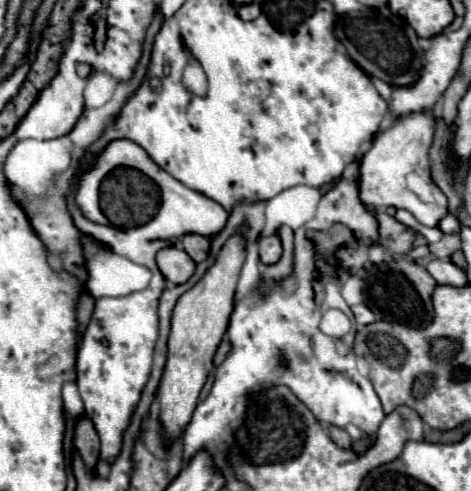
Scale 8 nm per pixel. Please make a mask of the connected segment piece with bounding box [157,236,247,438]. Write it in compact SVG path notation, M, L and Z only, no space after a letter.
M233 236L223 246L215 264L205 272L205 276L185 292L173 310L171 318L171 336L169 336L169 354L167 364L163 370L163 378L159 384L159 404L161 404L161 424L165 426L165 434L169 438L177 438L183 434L185 426L189 424L193 410L197 406L199 392L213 368L215 350L227 330L229 316L235 306L235 286L239 278L239 270L247 256L247 244L243 236Z

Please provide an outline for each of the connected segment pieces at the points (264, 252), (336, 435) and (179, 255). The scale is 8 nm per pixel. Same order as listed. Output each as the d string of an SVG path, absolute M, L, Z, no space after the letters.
M277 234L267 236L267 238L259 238L259 256L263 264L275 264L281 258L281 240Z
M331 426L331 428L329 428L329 436L333 438L333 442L335 442L337 446L341 446L341 448L345 448L345 450L351 448L351 438L349 438L349 434L347 434L345 430Z
M175 246L159 250L157 264L163 276L173 284L187 282L195 272L195 262L189 258L189 254L185 254L185 250Z

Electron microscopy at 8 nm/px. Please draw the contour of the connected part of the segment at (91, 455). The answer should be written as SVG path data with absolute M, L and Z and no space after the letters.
M81 418L75 426L75 446L81 452L81 458L89 472L95 470L99 460L99 436L95 432L95 426L89 418Z

